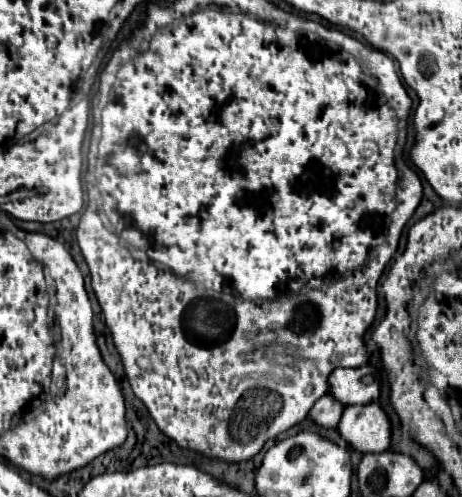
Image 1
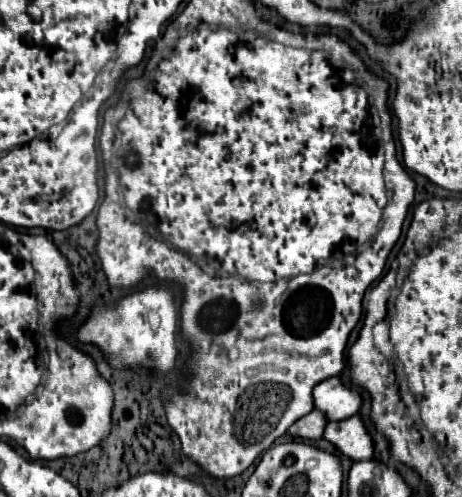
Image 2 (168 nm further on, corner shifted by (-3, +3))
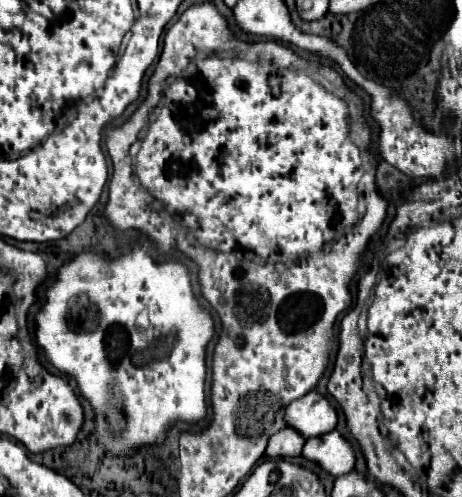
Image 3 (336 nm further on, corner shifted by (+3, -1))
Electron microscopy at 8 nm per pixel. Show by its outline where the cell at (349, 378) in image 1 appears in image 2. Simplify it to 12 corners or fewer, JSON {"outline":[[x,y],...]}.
{"outline":[[324,380],[312,392],[328,422],[360,410],[362,398],[340,382]]}

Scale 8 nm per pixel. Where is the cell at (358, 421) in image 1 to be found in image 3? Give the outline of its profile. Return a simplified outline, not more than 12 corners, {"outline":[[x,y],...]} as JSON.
{"outline":[[338,430],[306,440],[304,458],[332,476],[352,472],[352,444]]}

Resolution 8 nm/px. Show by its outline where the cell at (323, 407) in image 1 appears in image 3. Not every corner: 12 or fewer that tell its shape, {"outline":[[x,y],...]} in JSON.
{"outline":[[292,428],[276,432],[266,456],[298,456],[304,436]]}

